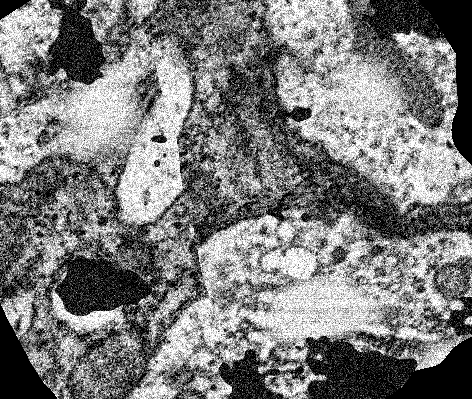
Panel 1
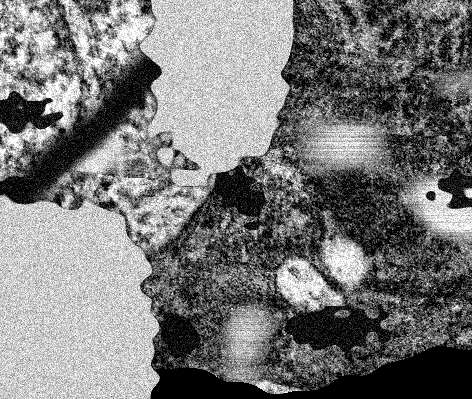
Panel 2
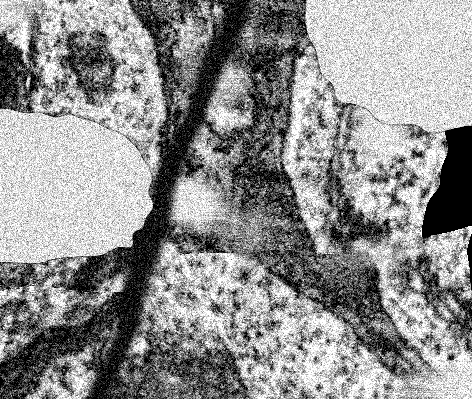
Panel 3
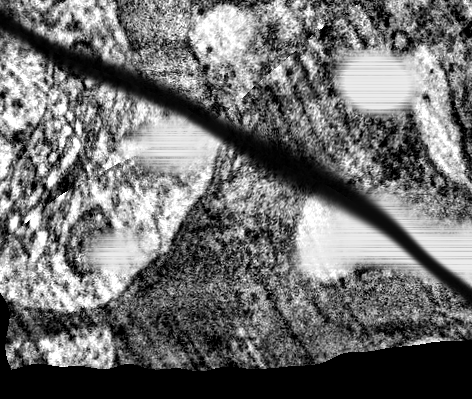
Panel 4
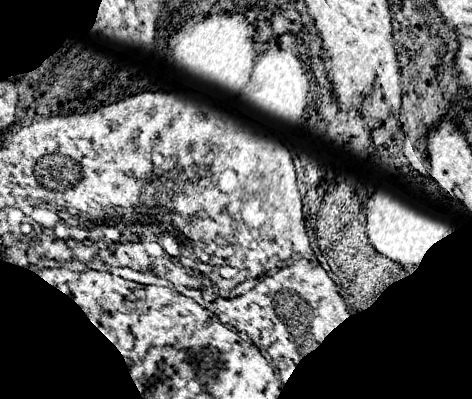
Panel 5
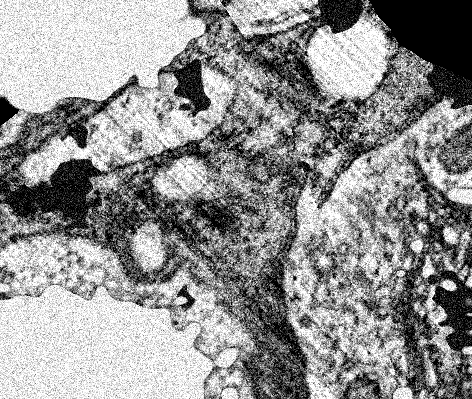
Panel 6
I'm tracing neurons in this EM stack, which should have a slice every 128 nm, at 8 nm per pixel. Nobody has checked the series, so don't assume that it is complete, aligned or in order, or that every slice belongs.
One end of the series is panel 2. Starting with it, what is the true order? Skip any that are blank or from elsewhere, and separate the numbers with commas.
2, 4, 5, 6, 1, 3

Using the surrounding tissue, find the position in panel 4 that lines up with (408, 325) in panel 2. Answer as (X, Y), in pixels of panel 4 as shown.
(382, 303)

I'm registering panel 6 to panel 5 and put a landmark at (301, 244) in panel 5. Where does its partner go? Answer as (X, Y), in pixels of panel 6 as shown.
(386, 155)

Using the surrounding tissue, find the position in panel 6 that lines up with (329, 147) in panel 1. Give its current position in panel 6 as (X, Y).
(231, 283)

